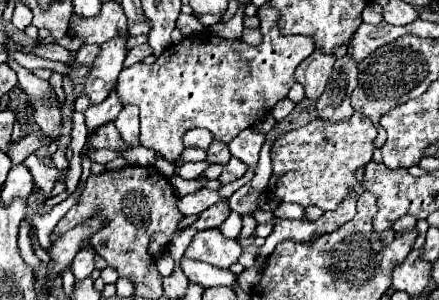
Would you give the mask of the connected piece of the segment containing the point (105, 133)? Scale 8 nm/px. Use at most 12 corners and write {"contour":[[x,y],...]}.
{"contour":[[114,124],[98,128],[88,142],[94,148],[114,152],[128,150]]}

